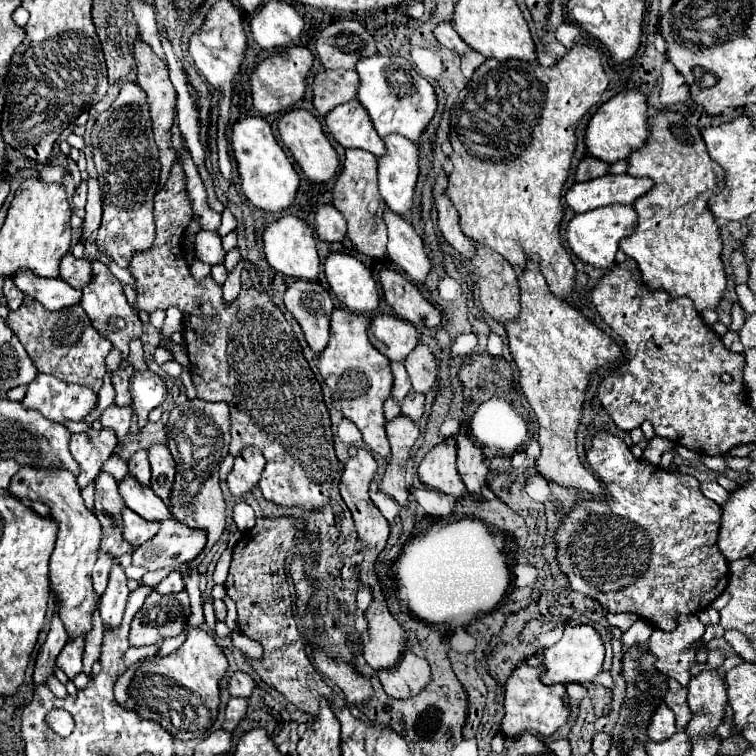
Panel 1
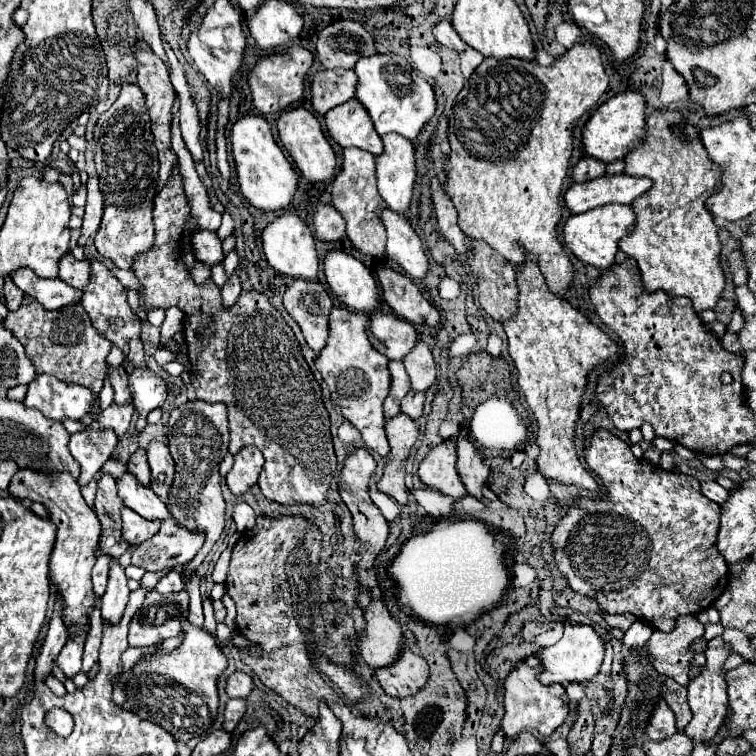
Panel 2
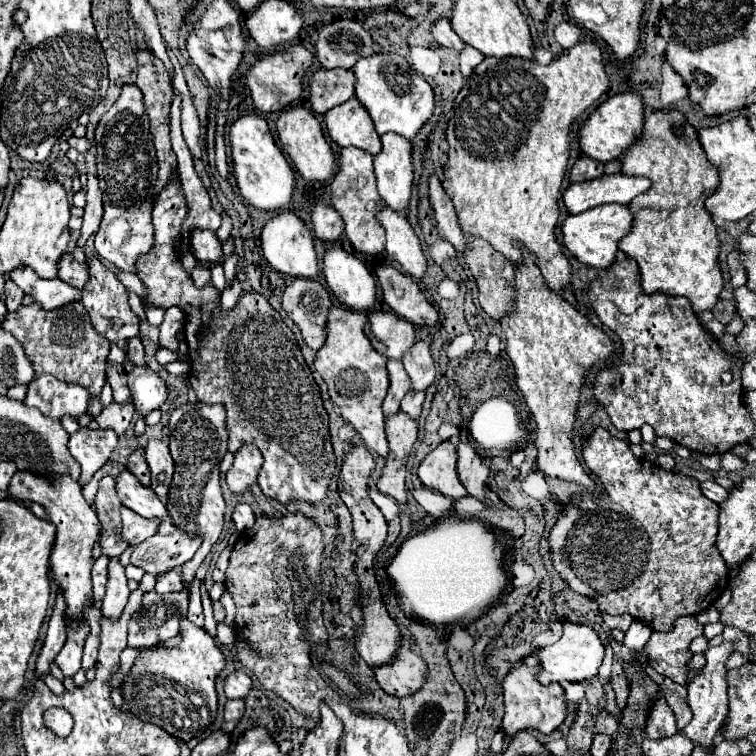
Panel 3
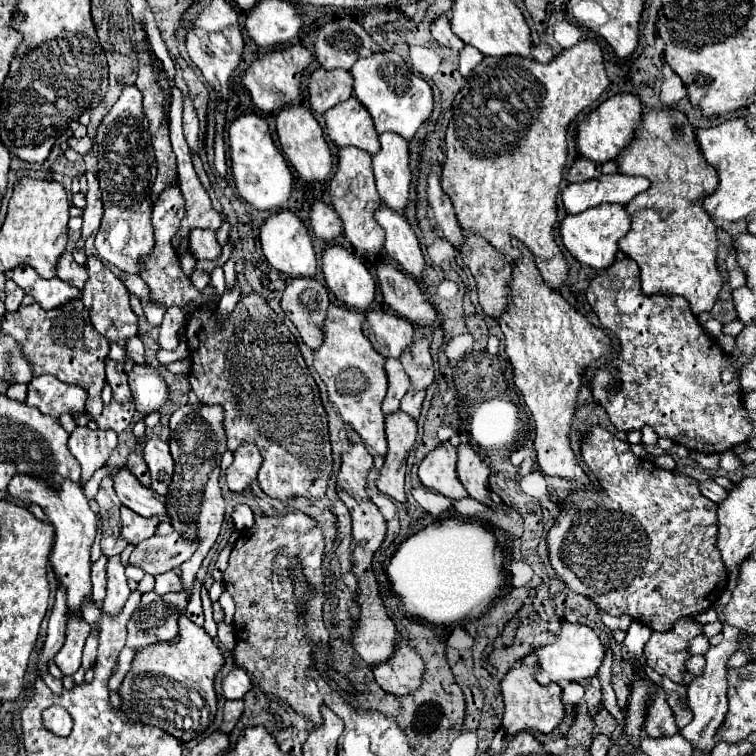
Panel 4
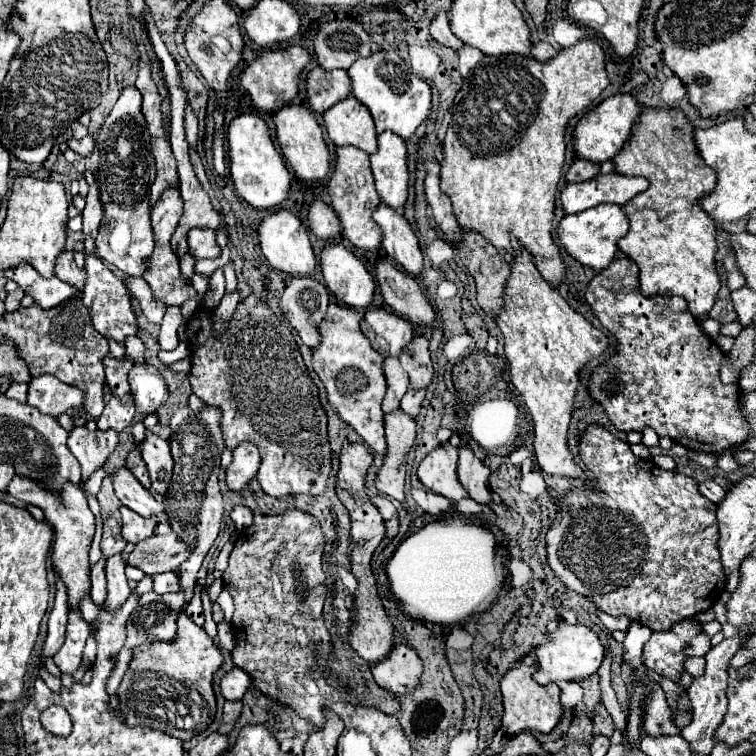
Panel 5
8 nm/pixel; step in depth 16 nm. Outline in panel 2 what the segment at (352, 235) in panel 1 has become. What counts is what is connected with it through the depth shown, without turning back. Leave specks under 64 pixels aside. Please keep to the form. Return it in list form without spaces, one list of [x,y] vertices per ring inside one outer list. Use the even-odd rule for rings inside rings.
[[[360,148],[344,150],[342,170],[332,184],[332,206],[344,216],[346,236],[356,246],[356,250],[362,254],[374,256],[374,258],[384,258],[386,256],[386,252],[384,252],[386,232],[384,232],[384,224],[380,220],[380,212],[386,208],[386,204],[376,188],[376,162],[374,160],[376,158],[372,154],[368,154]]]

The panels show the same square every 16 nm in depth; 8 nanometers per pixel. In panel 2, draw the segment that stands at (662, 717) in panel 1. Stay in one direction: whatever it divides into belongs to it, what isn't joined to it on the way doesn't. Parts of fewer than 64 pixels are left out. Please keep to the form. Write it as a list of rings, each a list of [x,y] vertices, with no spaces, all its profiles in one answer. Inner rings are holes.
[[[660,700],[660,704],[656,706],[646,732],[648,732],[650,740],[666,740],[668,736],[672,736],[676,732],[674,712],[666,706],[664,700]]]

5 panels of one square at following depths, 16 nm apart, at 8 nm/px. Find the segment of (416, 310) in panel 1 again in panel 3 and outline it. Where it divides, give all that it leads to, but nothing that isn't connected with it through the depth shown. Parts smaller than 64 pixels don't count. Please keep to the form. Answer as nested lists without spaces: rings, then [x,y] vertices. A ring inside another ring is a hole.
[[[380,266],[376,270],[382,288],[384,302],[404,320],[414,326],[436,326],[438,310],[422,296],[420,288],[410,276],[404,276],[392,266]]]

